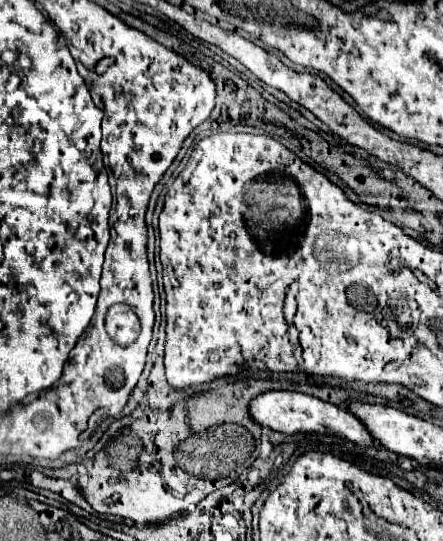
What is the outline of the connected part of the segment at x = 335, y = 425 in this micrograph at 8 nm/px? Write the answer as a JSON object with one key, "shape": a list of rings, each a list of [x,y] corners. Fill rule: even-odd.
{"shape":[[[277,390],[277,392],[265,392],[259,394],[257,398],[251,400],[251,416],[255,422],[259,422],[261,426],[267,426],[275,432],[283,432],[283,434],[297,434],[297,432],[321,432],[321,434],[333,434],[339,436],[343,440],[361,444],[361,446],[375,446],[381,448],[379,442],[375,442],[375,438],[371,438],[371,432],[367,430],[367,426],[363,426],[357,418],[353,418],[353,414],[347,414],[345,408],[323,402],[315,396],[309,394],[301,394],[301,392],[287,392],[287,390]]]}

